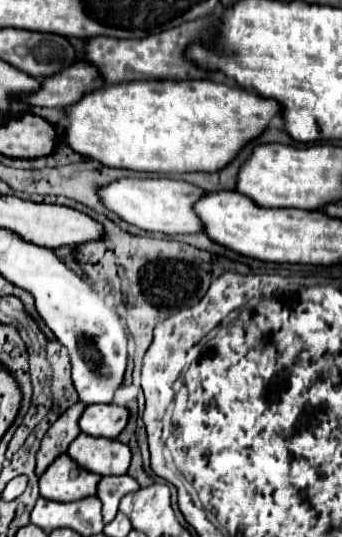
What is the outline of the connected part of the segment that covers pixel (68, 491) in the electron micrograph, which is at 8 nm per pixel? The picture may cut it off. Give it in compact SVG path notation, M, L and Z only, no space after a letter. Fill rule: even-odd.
M59 455L41 475L41 497L51 501L79 501L95 495L101 475L83 471L69 455Z

